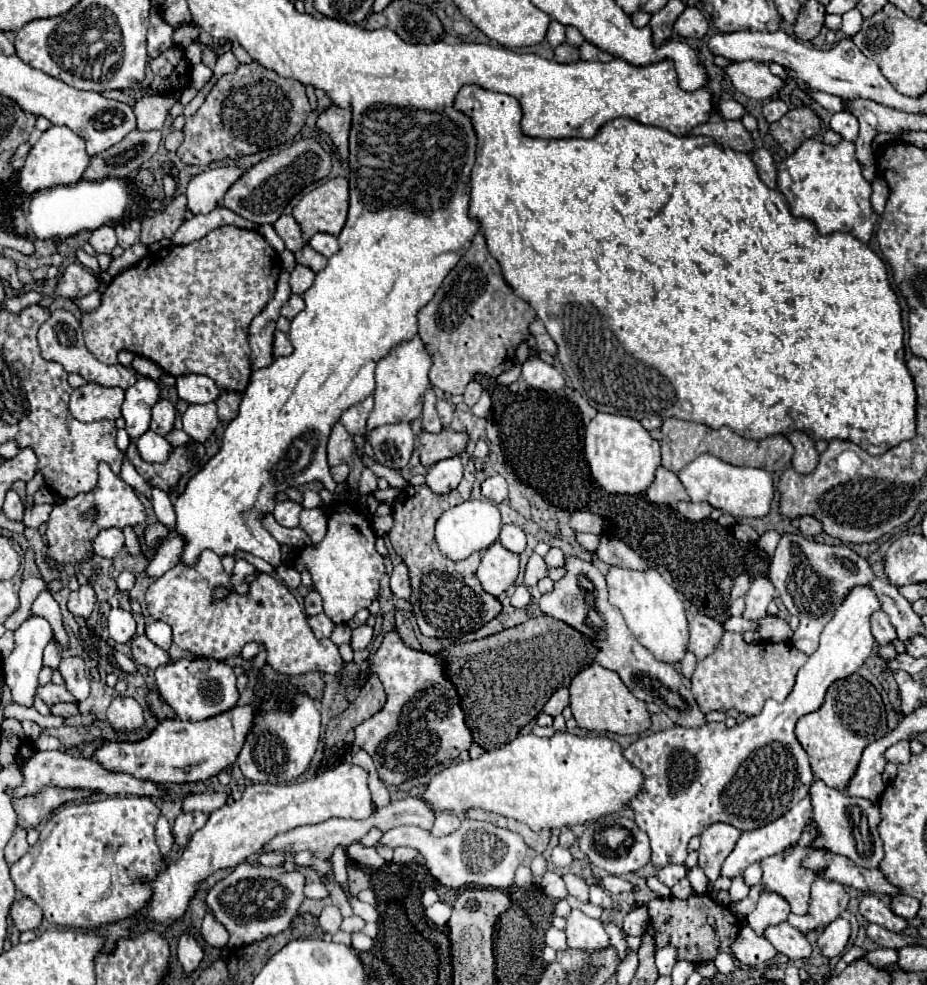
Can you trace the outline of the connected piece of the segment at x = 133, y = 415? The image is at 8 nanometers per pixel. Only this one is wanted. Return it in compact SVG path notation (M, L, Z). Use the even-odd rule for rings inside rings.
M138 378L138 382L126 388L122 414L126 420L126 432L132 440L140 438L150 426L152 406L160 400L160 388L152 378Z

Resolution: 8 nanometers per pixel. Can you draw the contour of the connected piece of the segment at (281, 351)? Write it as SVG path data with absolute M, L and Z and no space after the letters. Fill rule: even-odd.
M276 330L274 334L274 358L280 358L280 356L290 356L292 354L292 346L290 346L290 340L284 332Z

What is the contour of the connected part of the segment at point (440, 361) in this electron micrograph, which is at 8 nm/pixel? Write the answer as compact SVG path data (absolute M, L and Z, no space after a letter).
M478 232L434 298L418 312L418 334L434 360L430 384L448 394L464 394L466 384L476 374L502 374L514 362L518 342L530 336L528 324L534 318L532 306L514 296L512 288L504 282L500 264L488 254L486 240Z

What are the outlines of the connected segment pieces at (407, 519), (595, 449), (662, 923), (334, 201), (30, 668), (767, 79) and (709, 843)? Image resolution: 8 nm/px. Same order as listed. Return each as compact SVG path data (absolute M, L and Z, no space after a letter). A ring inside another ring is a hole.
M470 460L464 466L464 478L456 490L448 494L434 494L428 486L406 486L400 490L398 498L392 504L394 526L388 536L392 548L410 570L412 612L416 616L420 632L430 638L458 638L462 634L476 632L486 622L496 618L502 610L500 602L492 594L484 592L476 578L476 568L480 564L482 552L474 552L462 562L452 562L438 550L438 544L434 540L434 522L438 520L438 516L444 510L468 500L472 484L474 462Z
M598 412L592 422L586 426L586 440L584 440L586 460L590 464L590 472L594 480L610 494L640 494L644 492L650 482L654 480L654 472L660 466L660 442L650 436L650 432L634 418L618 416L618 414L602 414Z
M692 894L686 900L678 898L654 898L650 904L650 924L654 928L656 948L674 946L678 950L678 960L706 962L714 960L720 952L730 954L730 946L738 936L740 924L730 908L714 902L710 896Z
M330 178L308 192L292 210L294 220L302 228L302 238L308 242L318 232L338 236L348 214L348 182Z
M30 616L16 632L16 648L14 652L4 660L4 684L12 692L12 702L30 708L36 698L36 688L38 688L38 674L42 670L42 650L46 644L52 640L52 628L46 618L42 616Z
M734 62L726 68L736 90L746 94L752 100L766 100L778 94L778 90L786 84L780 76L774 76L764 62Z
M724 822L712 824L700 834L702 846L698 850L700 852L698 866L704 870L710 882L714 882L720 876L722 862L726 860L730 850L734 850L734 844L740 838L740 834L742 832L738 828Z

